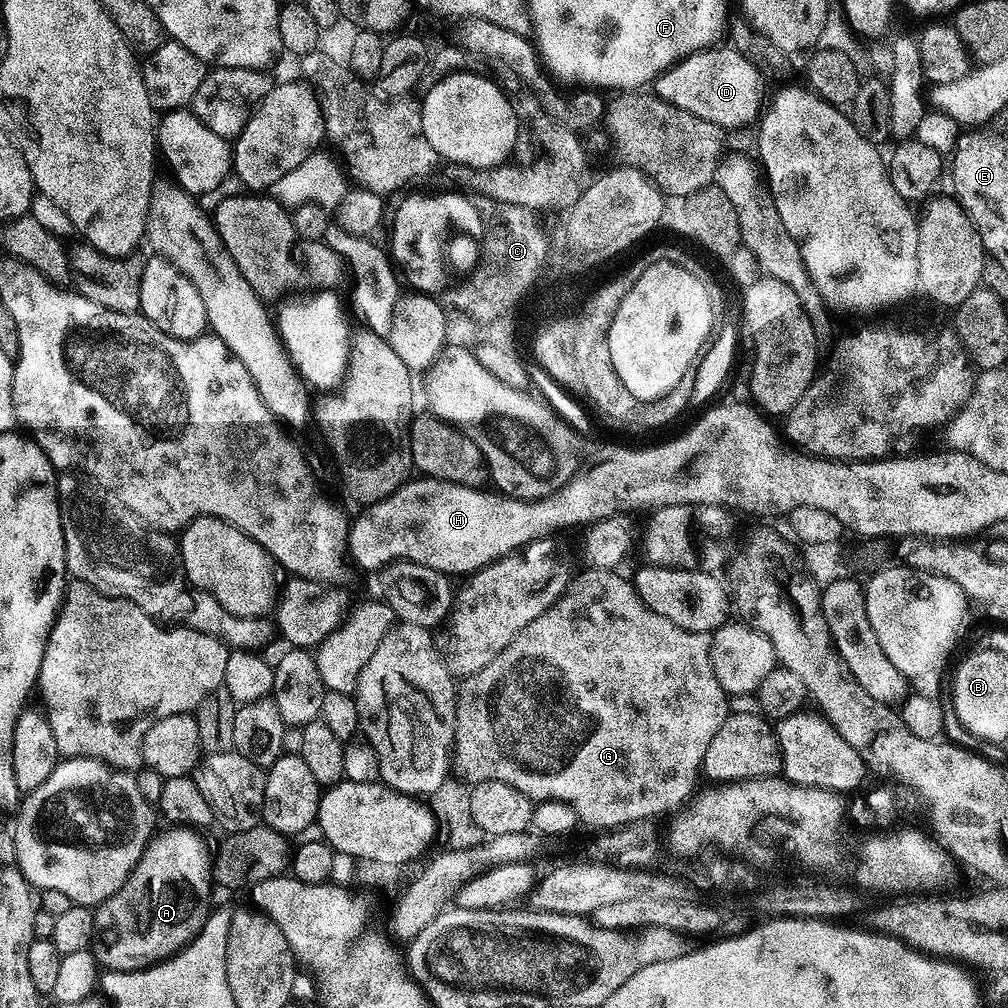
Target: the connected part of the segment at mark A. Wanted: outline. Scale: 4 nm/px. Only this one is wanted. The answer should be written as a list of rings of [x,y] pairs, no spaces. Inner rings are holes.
[[[168,826],[165,827],[165,829],[164,833],[161,831],[159,834],[153,835],[152,839],[148,841],[147,850],[142,854],[142,858],[136,863],[134,870],[126,878],[126,882],[123,886],[110,898],[103,900],[95,909],[96,935],[92,941],[91,949],[101,969],[109,972],[137,972],[143,968],[149,968],[152,964],[160,964],[163,960],[168,960],[171,956],[181,952],[182,949],[187,948],[190,941],[200,933],[205,922],[210,919],[210,912],[208,912],[208,895],[211,894],[212,888],[214,889],[214,881],[212,878],[213,853],[210,851],[210,848],[208,852],[208,844],[200,837],[203,835],[201,835],[196,828],[189,826]]]

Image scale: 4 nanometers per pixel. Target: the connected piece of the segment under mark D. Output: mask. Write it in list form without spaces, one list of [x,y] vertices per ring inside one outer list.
[[[713,46],[690,54],[654,81],[655,95],[678,106],[678,110],[694,114],[694,118],[706,118],[706,122],[714,122],[714,126],[725,130],[744,128],[759,121],[766,104],[764,87],[765,81],[758,70],[730,46]]]

